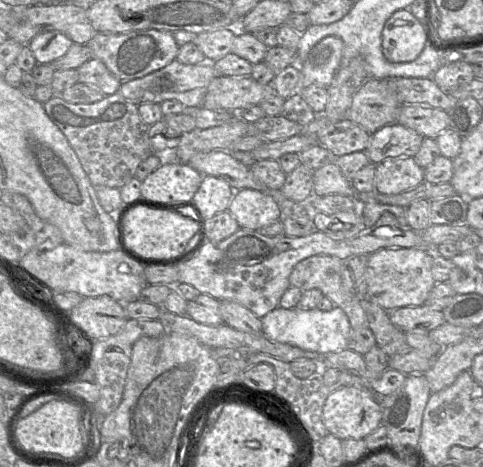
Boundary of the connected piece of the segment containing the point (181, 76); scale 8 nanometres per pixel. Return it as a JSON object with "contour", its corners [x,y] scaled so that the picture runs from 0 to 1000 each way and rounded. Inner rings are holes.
{"contour":[[[366,126],[342,143],[315,154],[294,167],[255,176],[242,199],[284,227],[296,221],[333,223],[344,214],[366,214],[381,229],[402,231],[418,225],[435,176],[449,165],[441,135],[422,133],[404,139],[389,139],[371,133]]]}

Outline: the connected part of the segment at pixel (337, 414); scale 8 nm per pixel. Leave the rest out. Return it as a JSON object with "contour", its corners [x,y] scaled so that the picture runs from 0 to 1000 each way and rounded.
{"contour":[[[706,829],[677,850],[669,904],[677,925],[704,942],[754,940],[789,910],[791,882],[768,835]]]}

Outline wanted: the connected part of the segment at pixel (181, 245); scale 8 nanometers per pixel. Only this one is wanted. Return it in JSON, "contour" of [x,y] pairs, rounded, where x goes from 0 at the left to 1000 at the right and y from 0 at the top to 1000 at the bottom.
{"contour":[[[286,441],[267,452],[255,478],[259,522],[275,542],[306,557],[358,557],[393,537],[408,512],[410,480],[373,458]]]}

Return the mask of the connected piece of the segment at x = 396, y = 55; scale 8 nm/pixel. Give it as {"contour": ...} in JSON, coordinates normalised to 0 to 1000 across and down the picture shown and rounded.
{"contour":[[[845,19],[822,21],[797,47],[789,99],[793,118],[805,133],[851,133],[872,116],[880,96],[872,45]]]}

